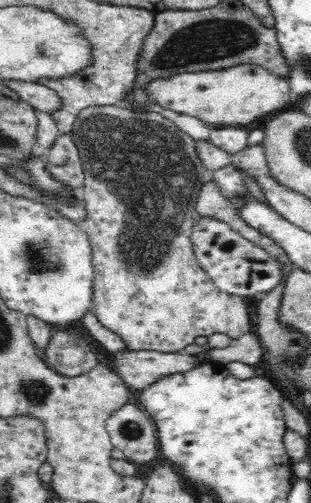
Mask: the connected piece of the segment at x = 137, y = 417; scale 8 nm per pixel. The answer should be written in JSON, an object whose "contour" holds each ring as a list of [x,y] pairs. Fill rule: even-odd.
{"contour":[[[130,403],[124,409],[116,411],[111,419],[106,423],[108,433],[111,437],[113,447],[124,453],[126,461],[134,465],[148,465],[152,461],[156,461],[158,457],[159,443],[157,438],[157,429],[152,419],[145,415],[144,411]]]}

